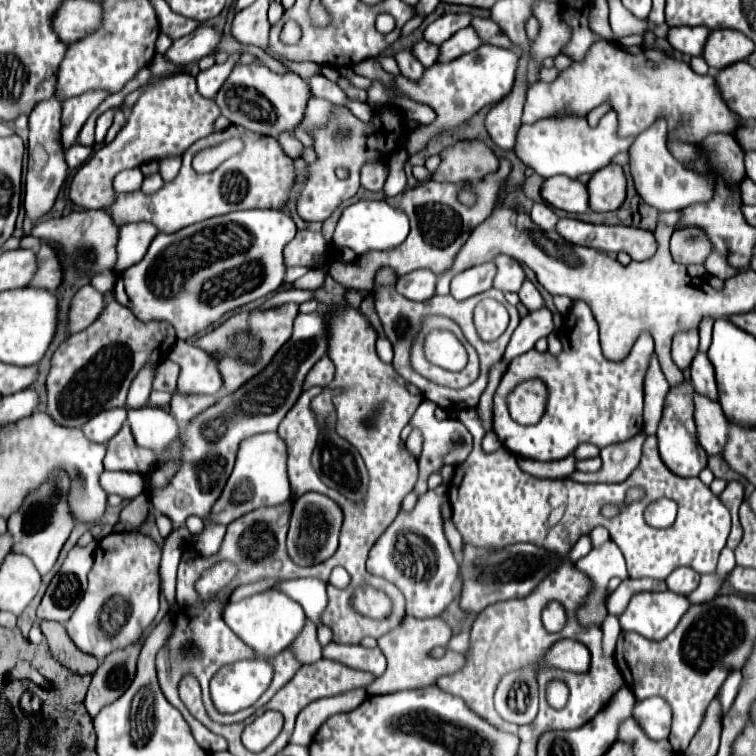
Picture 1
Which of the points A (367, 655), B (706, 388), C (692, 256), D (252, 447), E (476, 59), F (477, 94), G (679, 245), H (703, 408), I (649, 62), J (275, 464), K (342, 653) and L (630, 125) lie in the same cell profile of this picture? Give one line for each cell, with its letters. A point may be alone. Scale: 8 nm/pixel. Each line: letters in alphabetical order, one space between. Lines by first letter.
A K
B
C G
D J
E F
H
I L

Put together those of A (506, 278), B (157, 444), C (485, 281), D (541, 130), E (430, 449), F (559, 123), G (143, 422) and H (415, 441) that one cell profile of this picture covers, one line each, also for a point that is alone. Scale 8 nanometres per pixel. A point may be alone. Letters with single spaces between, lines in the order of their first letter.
A
B G
C
D F
E
H

